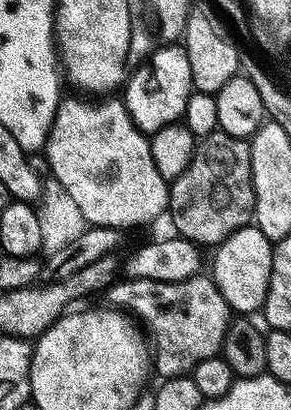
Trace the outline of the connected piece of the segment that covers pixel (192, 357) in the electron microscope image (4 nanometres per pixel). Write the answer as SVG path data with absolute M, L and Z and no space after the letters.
M199 273L188 281L148 281L119 278L109 288L109 302L129 313L148 332L152 344L152 367L163 380L189 376L200 361L218 355L232 322L230 306L216 289L209 274Z

